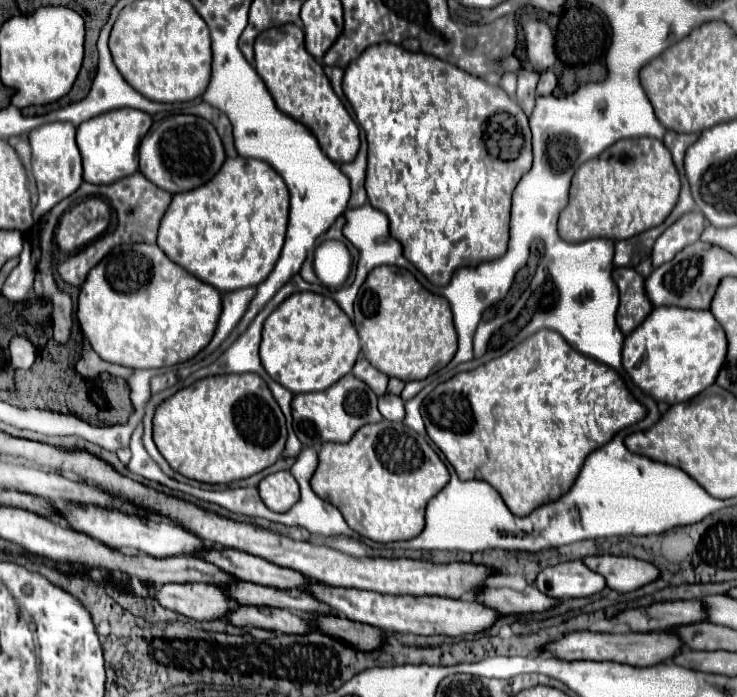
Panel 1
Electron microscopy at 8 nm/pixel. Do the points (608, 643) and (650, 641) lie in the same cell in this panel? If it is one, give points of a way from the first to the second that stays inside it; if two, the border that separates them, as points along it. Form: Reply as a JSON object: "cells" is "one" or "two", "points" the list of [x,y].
{"cells":"one","points":[[629,640]]}

